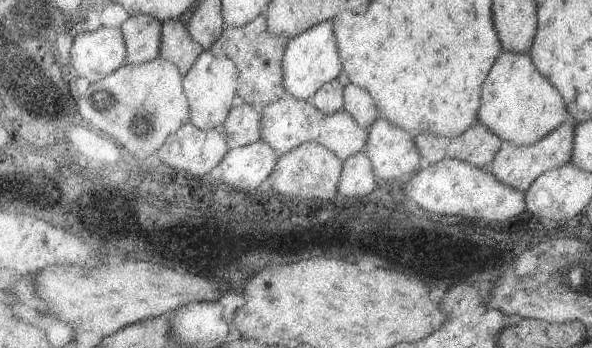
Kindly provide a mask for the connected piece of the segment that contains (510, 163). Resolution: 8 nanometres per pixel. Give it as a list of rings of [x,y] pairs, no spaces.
[[[568,116],[553,130],[535,142],[531,146],[511,144],[511,142],[501,141],[501,148],[495,154],[494,162],[490,165],[490,174],[499,179],[509,187],[521,191],[523,194],[528,190],[531,182],[535,181],[543,172],[561,167],[570,163],[573,143],[573,130],[575,130],[576,120]]]

